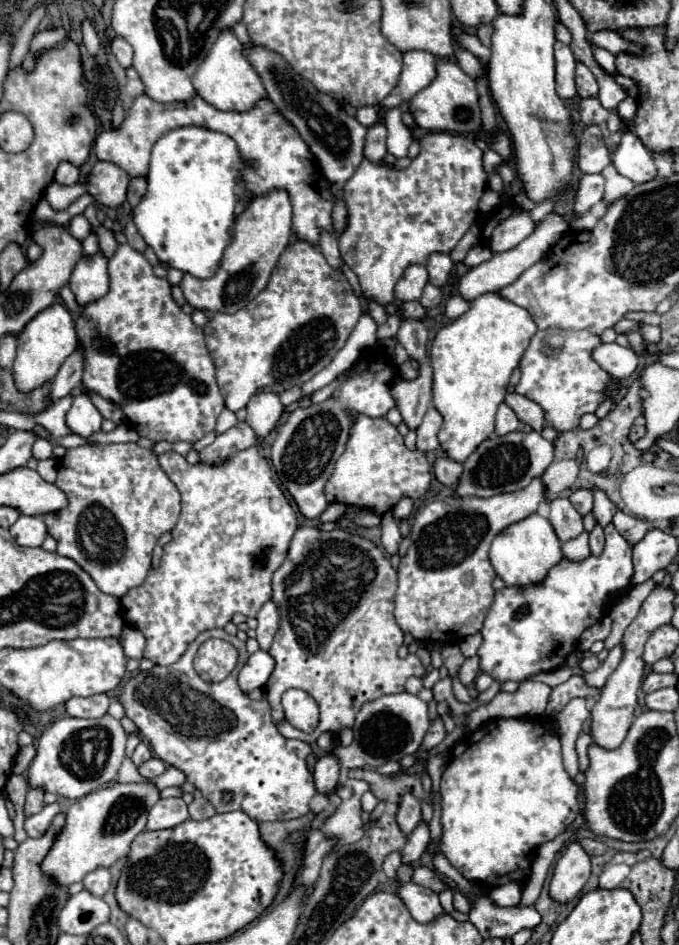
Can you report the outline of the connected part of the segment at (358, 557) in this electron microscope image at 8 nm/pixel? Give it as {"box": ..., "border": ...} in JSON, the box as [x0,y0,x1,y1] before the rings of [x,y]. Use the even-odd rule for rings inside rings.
{"box":[266,527,426,743],"border":[[[300,527],[288,549],[286,561],[278,567],[272,577],[272,601],[280,611],[280,629],[270,647],[270,655],[276,659],[276,669],[266,683],[266,697],[272,707],[272,719],[278,725],[284,721],[280,709],[280,695],[292,687],[304,689],[314,697],[320,709],[320,725],[312,733],[282,733],[288,739],[300,739],[316,743],[322,733],[340,733],[344,727],[354,725],[354,717],[366,701],[374,701],[382,695],[402,693],[408,677],[424,677],[426,669],[418,655],[398,657],[404,631],[394,621],[394,595],[396,595],[396,573],[390,565],[388,555],[378,549],[370,539],[354,535],[346,529],[334,529],[330,533],[318,531],[316,527]],[[304,577],[312,577],[316,587],[304,593]]]}

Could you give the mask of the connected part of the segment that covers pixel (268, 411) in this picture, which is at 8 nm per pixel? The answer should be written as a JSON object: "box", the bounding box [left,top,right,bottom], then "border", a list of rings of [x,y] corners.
{"box":[246,393,284,441],"border":[[[256,393],[246,407],[246,423],[254,429],[256,439],[262,441],[278,423],[284,407],[276,393]]]}

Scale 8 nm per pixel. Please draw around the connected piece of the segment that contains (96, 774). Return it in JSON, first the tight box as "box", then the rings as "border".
{"box":[28,715,126,799],"border":[[[110,715],[100,719],[64,717],[54,721],[38,739],[38,753],[28,769],[30,789],[42,789],[68,799],[80,799],[116,779],[124,761],[126,733]]]}

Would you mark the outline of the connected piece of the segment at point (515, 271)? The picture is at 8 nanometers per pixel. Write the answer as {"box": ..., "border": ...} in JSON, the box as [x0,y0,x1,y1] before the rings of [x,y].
{"box":[458,213,570,301],"border":[[[550,213],[544,221],[540,221],[540,225],[536,225],[534,233],[528,235],[520,245],[516,245],[516,247],[510,249],[510,251],[496,253],[490,261],[480,263],[478,267],[470,269],[470,271],[460,279],[460,285],[458,285],[460,295],[462,295],[464,299],[472,301],[472,299],[476,299],[476,297],[480,297],[480,295],[484,295],[484,293],[492,293],[492,291],[502,289],[504,285],[510,285],[512,281],[516,281],[516,277],[520,277],[520,273],[524,273],[530,265],[534,265],[536,261],[540,261],[540,259],[542,259],[542,253],[548,251],[548,249],[552,249],[552,247],[556,245],[556,241],[558,241],[568,229],[570,229],[568,223],[566,223],[560,215],[552,215],[552,213]]]}

